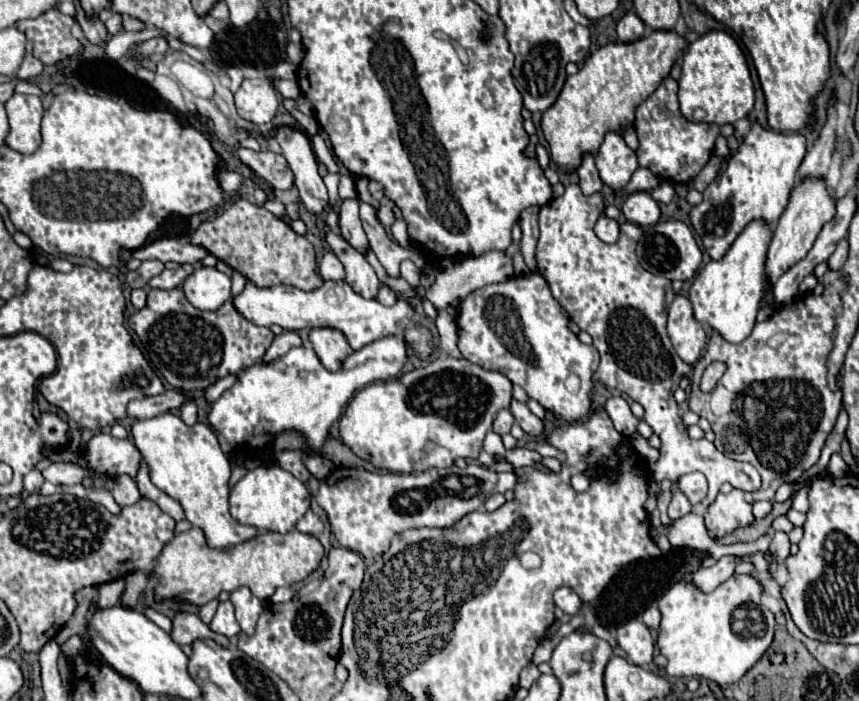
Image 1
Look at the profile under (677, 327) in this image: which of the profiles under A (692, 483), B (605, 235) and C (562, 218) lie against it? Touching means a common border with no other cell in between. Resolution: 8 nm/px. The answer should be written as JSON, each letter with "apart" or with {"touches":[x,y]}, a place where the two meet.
{"A":"apart","B":"apart","C":{"touches":[670,337]}}

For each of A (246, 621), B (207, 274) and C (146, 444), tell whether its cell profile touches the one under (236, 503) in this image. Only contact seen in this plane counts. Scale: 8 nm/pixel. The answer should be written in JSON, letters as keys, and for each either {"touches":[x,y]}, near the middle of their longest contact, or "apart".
{"A":"apart","B":"apart","C":{"touches":[235,518]}}

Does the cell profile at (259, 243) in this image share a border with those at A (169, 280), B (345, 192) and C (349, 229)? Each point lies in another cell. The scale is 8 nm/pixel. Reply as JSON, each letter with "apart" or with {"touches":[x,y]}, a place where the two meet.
{"A":"apart","B":"apart","C":"apart"}

